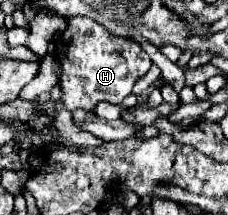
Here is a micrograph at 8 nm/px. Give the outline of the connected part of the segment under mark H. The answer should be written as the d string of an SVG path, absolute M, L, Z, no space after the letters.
M87 16L69 18L67 30L63 32L61 40L63 40L63 44L57 44L57 58L61 62L61 80L59 82L63 86L63 102L65 102L67 110L77 110L77 108L93 110L99 100L107 100L111 104L121 104L133 92L135 82L141 76L145 76L153 64L149 58L145 58L143 48L135 40L111 36L103 26L95 24L95 20L91 20Z

